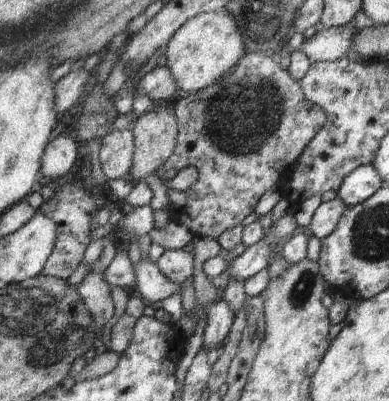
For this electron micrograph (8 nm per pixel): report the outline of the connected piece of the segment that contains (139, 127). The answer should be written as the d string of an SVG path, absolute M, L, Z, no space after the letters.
M156 104L146 115L141 115L135 124L136 150L131 175L139 181L161 170L161 166L173 156L180 125L174 111L163 104Z

